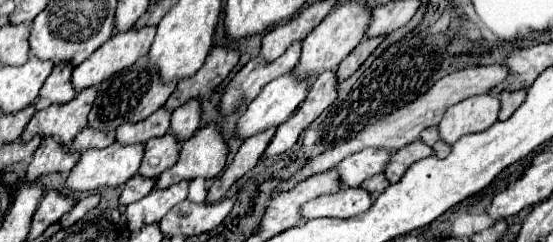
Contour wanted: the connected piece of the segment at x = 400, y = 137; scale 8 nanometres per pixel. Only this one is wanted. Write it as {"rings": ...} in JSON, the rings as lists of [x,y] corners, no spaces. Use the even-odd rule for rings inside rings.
{"rings":[[[480,65],[480,67],[468,67],[468,69],[462,69],[462,71],[454,71],[446,77],[442,77],[440,81],[436,81],[424,95],[420,95],[418,99],[414,99],[408,107],[402,107],[402,109],[396,109],[392,115],[388,115],[388,119],[382,119],[374,125],[368,125],[362,133],[358,133],[356,137],[352,137],[350,141],[344,141],[320,155],[316,155],[302,171],[298,171],[296,175],[292,175],[288,181],[284,181],[278,191],[282,189],[288,189],[292,187],[294,183],[298,183],[300,179],[304,177],[310,177],[314,173],[322,173],[322,171],[328,171],[330,167],[336,167],[340,163],[340,159],[346,159],[348,155],[360,151],[360,149],[366,149],[366,147],[390,147],[390,149],[402,149],[406,147],[408,143],[414,143],[420,139],[420,133],[436,123],[440,123],[440,119],[444,117],[444,111],[448,107],[452,107],[454,103],[458,103],[460,99],[466,99],[466,97],[472,97],[472,95],[480,95],[480,93],[488,93],[492,91],[498,83],[502,83],[504,79],[508,77],[508,67],[506,65]]]}

